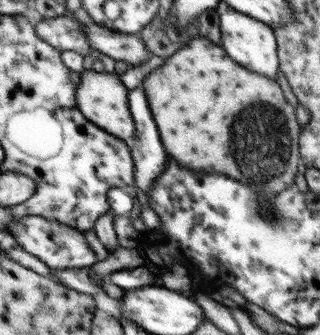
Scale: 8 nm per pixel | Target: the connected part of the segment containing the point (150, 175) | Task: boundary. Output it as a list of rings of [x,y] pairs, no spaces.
[[[140,86],[136,90],[127,90],[127,99],[136,126],[131,148],[131,157],[136,167],[135,184],[148,195],[155,180],[165,171],[166,152],[158,128],[152,120],[148,100]]]

